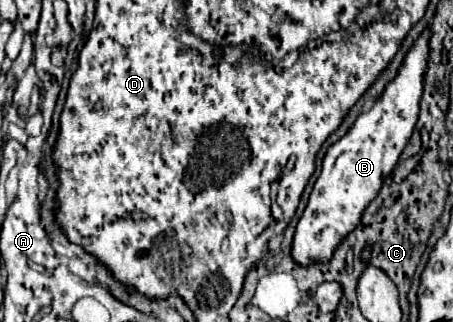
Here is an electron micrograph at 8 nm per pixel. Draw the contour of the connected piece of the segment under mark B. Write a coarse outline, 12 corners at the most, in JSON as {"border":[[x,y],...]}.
{"border":[[431,30],[327,148],[293,258],[327,262],[419,116]]}

